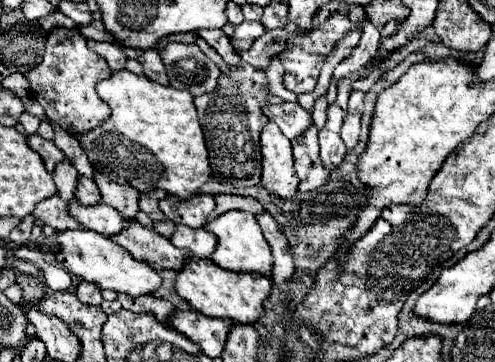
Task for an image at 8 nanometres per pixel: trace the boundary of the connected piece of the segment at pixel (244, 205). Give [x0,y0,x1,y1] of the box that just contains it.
[206,194,267,224]

